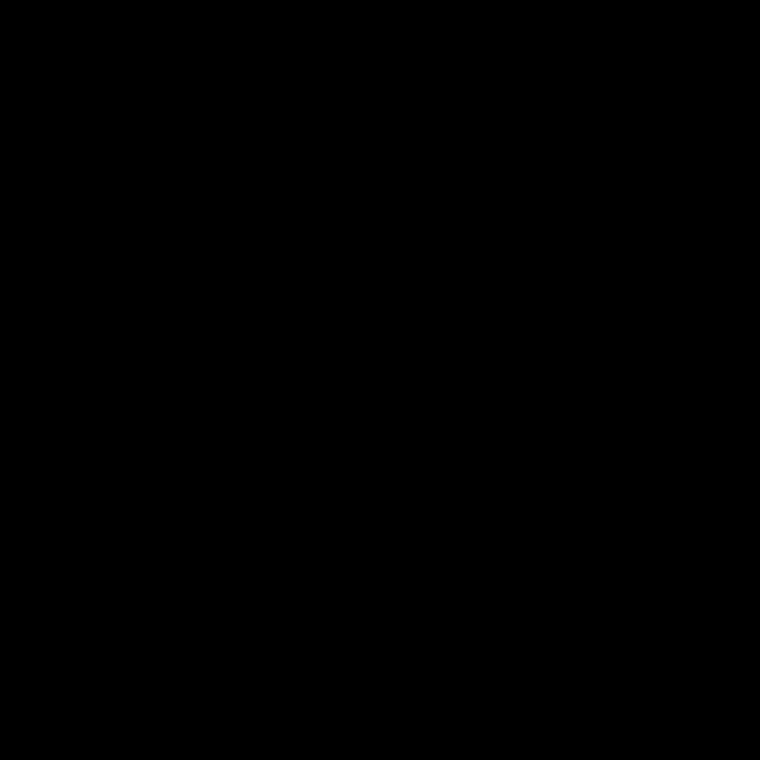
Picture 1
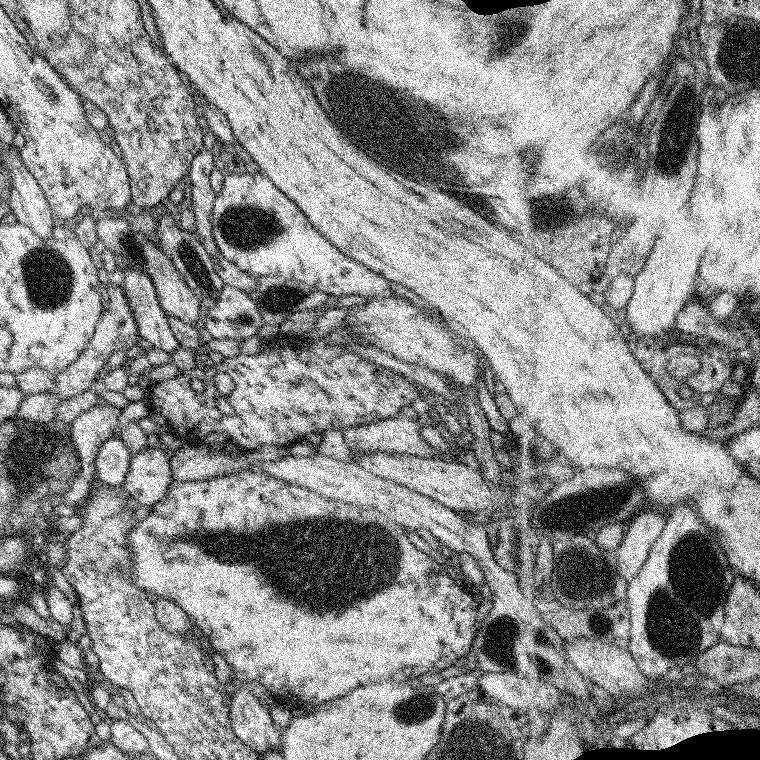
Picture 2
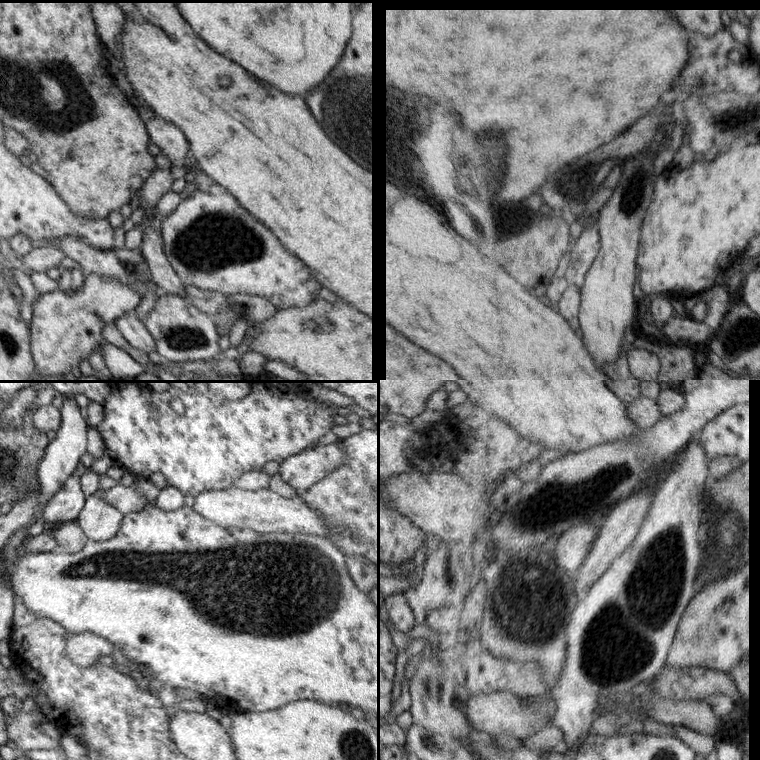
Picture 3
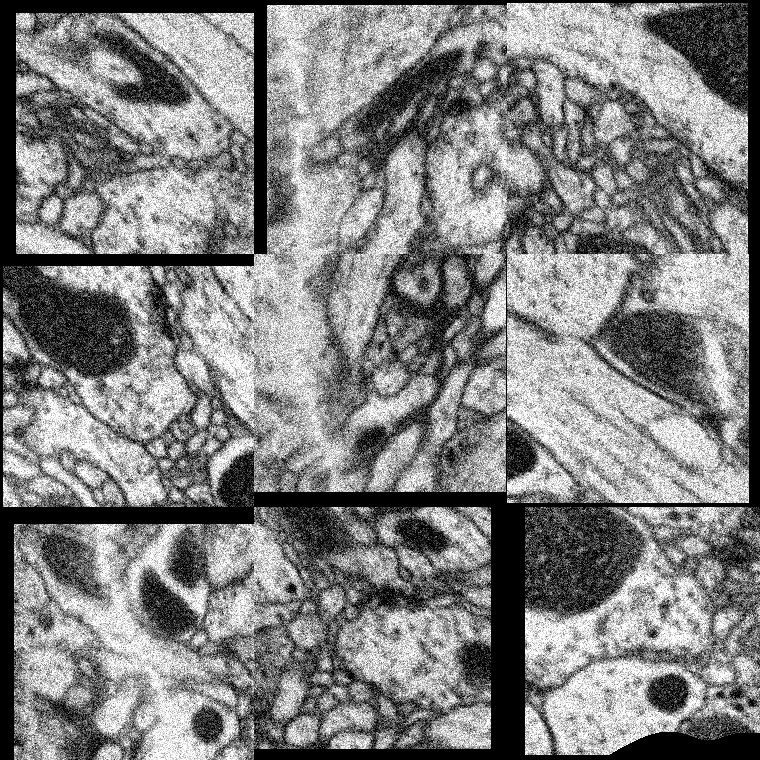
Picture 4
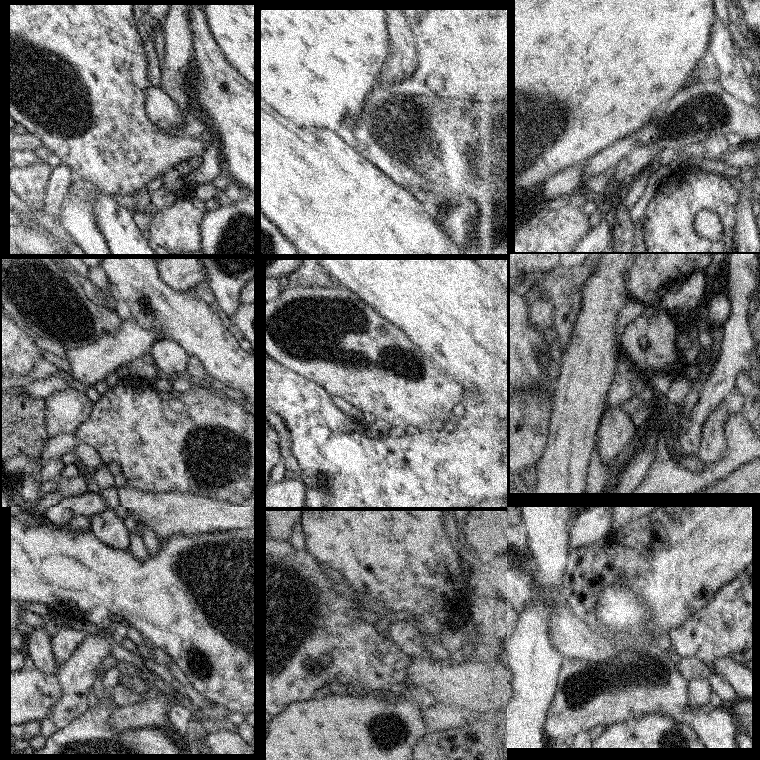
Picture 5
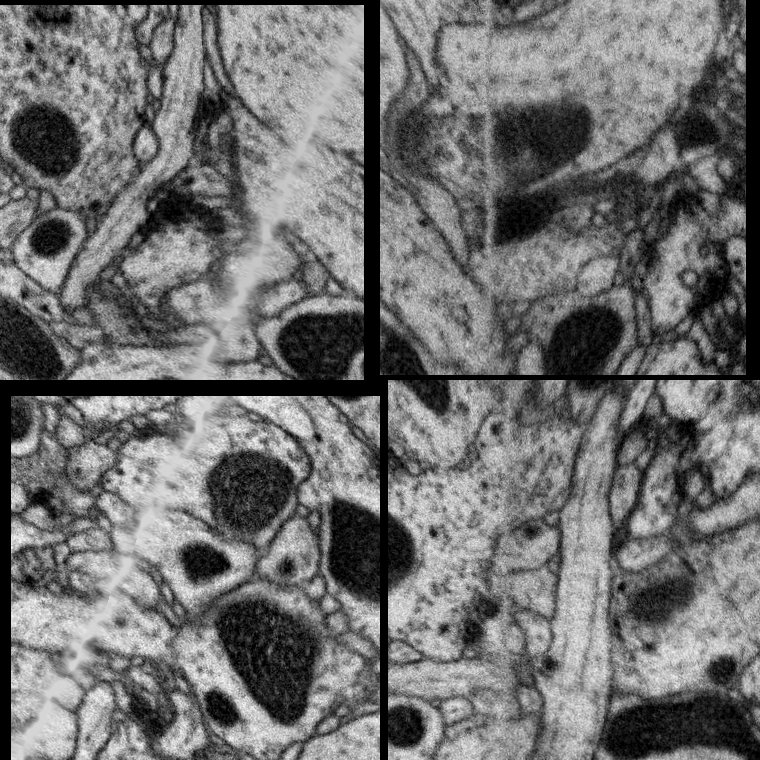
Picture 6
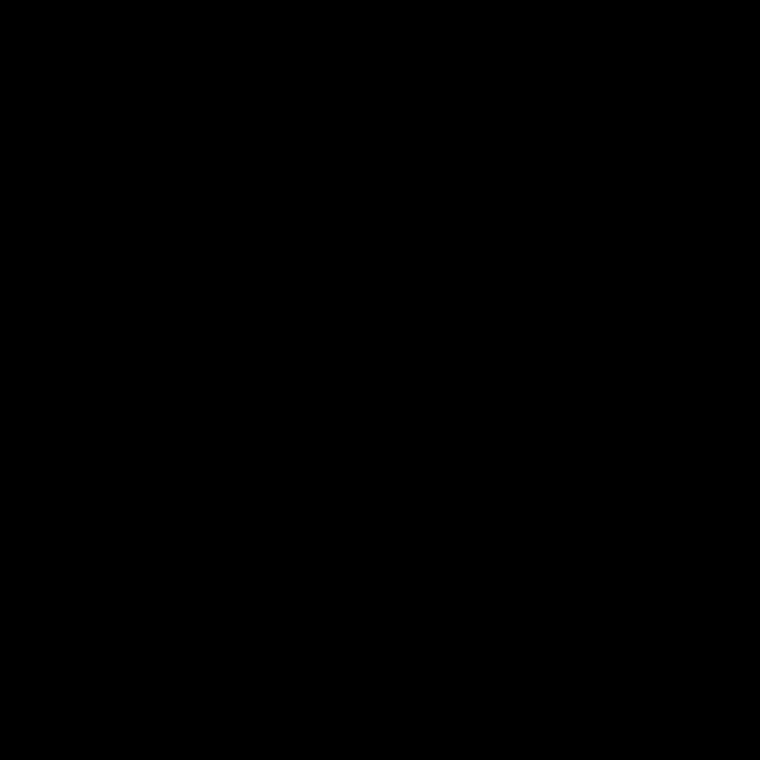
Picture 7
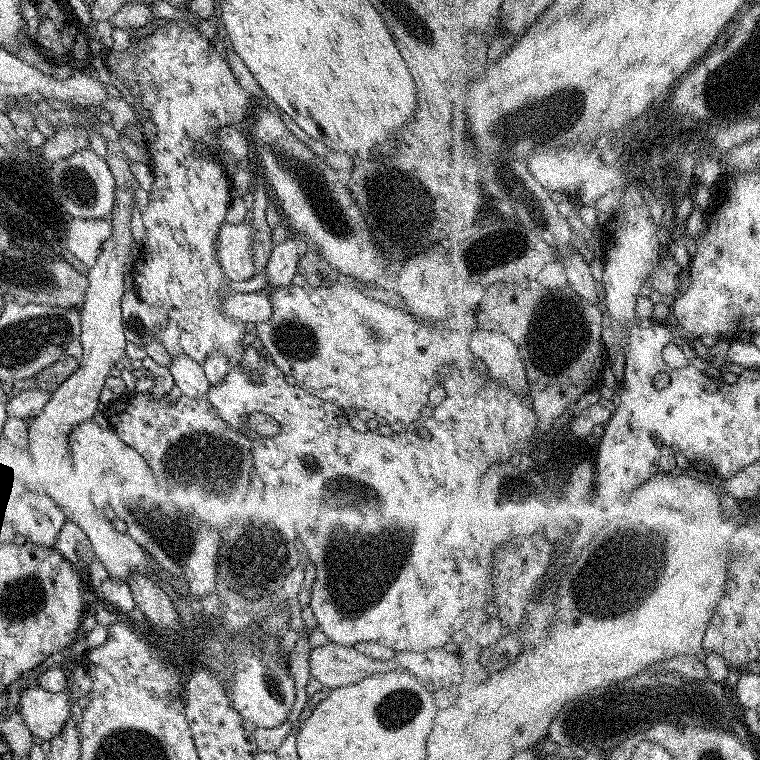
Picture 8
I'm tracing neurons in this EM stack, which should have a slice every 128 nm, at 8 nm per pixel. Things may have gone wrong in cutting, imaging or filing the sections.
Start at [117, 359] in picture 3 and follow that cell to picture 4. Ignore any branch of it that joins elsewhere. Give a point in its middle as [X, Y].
[22, 85]

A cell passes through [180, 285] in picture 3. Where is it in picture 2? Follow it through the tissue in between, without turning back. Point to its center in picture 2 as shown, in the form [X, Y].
[202, 195]

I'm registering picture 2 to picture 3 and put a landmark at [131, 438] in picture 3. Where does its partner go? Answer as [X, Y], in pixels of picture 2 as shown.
[172, 411]

